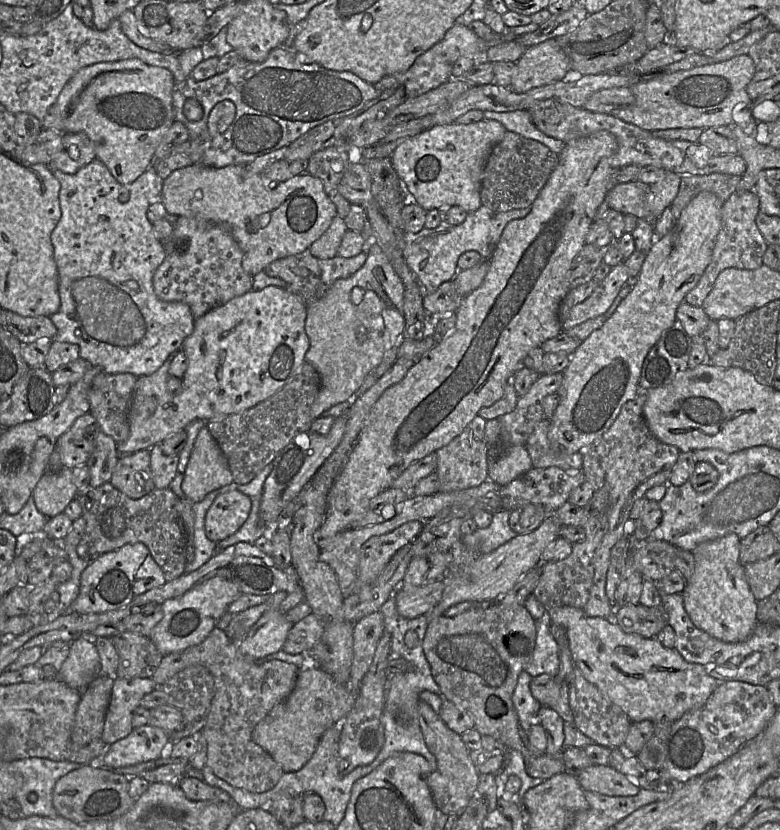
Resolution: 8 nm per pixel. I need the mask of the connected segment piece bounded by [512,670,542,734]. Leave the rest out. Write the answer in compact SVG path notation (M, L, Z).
M524 670L519 674L518 682L512 695L512 702L517 714L520 727L528 734L535 723L536 714L542 706L530 690L532 676Z

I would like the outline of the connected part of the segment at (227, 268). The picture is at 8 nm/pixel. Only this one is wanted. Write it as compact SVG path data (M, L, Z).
M178 217L171 236L162 245L165 258L153 275L154 291L163 301L188 305L195 319L252 290L253 276L243 270L243 252L226 227Z

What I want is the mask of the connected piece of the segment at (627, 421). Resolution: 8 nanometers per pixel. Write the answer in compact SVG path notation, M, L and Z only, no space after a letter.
M646 392L626 402L611 427L593 445L600 457L605 472L605 481L609 487L608 530L595 551L593 558L594 577L589 599L582 608L590 617L613 618L615 605L606 595L606 579L610 564L612 547L628 533L631 508L636 500L645 496L648 489L663 485L674 469L680 450L658 440L649 430L643 416L643 406L646 402Z

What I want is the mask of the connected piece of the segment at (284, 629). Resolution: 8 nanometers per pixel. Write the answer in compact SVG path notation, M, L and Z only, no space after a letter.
M285 591L271 595L271 606L238 642L238 649L245 657L254 660L280 650L294 624L280 612L279 606L288 596Z

